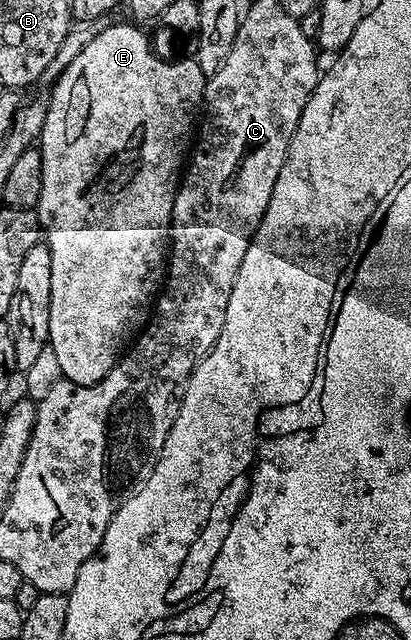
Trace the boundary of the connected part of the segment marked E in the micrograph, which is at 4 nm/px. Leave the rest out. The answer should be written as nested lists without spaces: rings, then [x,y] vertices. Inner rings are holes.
[[[109,26],[98,29],[97,35],[70,66],[52,83],[53,96],[47,100],[47,120],[39,139],[43,156],[43,192],[35,207],[41,222],[43,241],[51,252],[51,320],[49,345],[62,368],[62,379],[80,386],[90,386],[107,376],[111,368],[121,361],[127,347],[141,333],[155,305],[159,287],[167,274],[167,243],[171,238],[173,205],[177,187],[181,185],[183,171],[195,142],[195,127],[199,122],[199,107],[205,96],[205,73],[195,60],[189,62],[164,62],[153,54],[149,38],[137,26]]]

